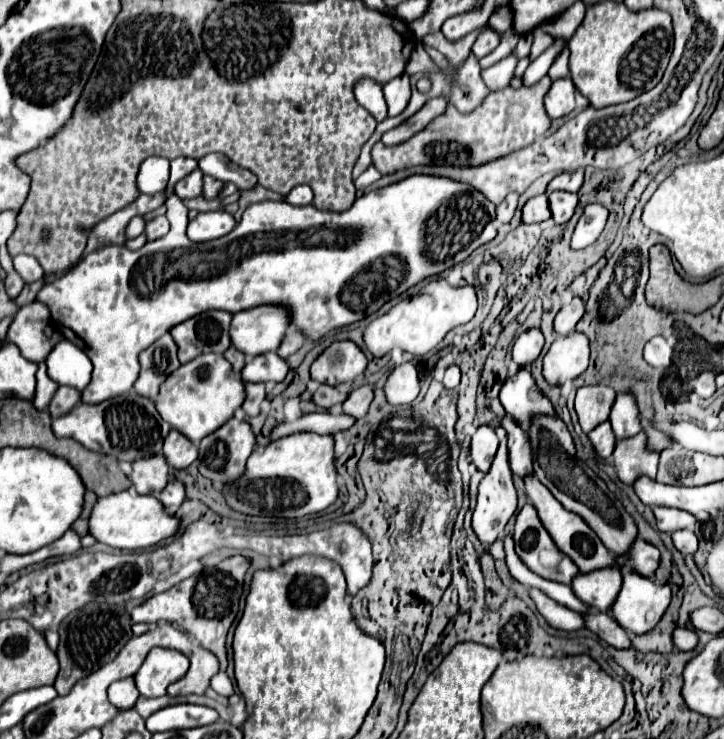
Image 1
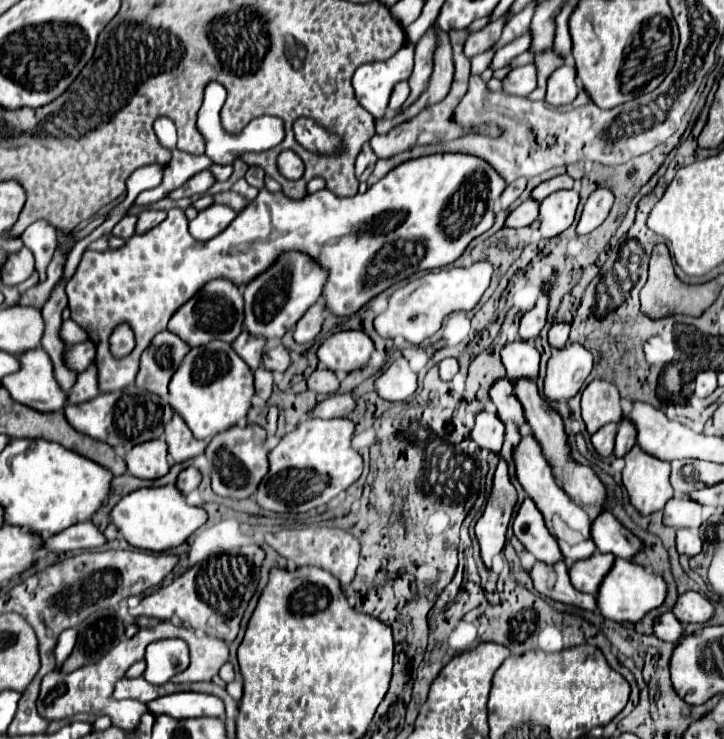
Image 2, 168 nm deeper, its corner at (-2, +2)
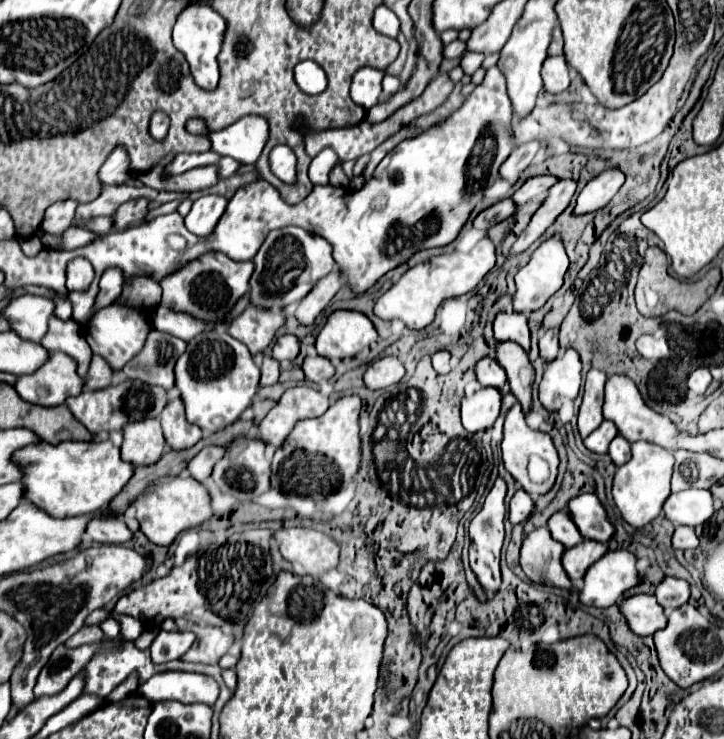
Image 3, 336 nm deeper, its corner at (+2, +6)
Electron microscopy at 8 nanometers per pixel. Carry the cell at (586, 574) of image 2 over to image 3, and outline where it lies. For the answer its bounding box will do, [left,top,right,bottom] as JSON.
[563,540,607,580]

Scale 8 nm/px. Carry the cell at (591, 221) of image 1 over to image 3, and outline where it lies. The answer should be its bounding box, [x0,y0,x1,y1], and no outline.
[575,168,625,214]

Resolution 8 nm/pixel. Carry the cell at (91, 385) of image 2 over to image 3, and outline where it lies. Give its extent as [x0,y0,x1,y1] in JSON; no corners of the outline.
[85,356,113,390]

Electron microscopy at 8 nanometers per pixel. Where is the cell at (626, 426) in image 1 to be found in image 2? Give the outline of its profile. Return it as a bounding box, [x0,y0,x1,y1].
[615,418,637,456]

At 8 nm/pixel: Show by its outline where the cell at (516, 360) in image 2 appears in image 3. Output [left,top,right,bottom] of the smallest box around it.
[493,312,529,350]

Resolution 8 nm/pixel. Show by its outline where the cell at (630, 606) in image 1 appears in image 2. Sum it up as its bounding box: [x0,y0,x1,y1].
[597,560,667,622]

